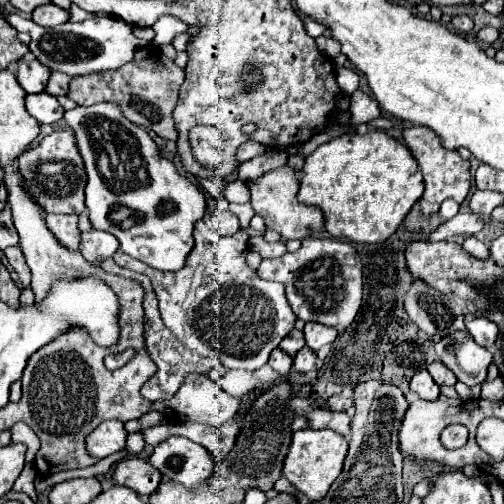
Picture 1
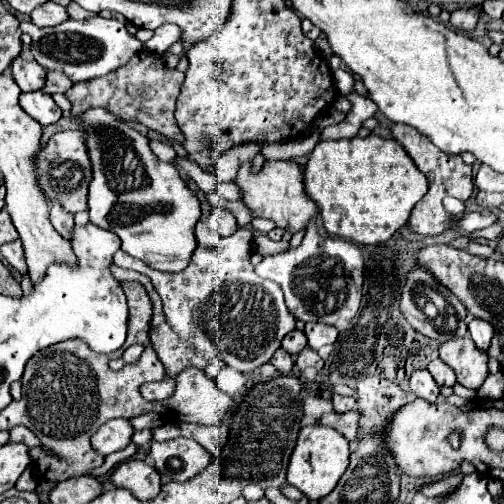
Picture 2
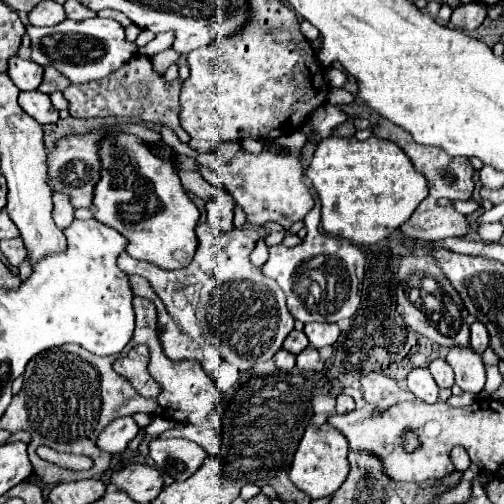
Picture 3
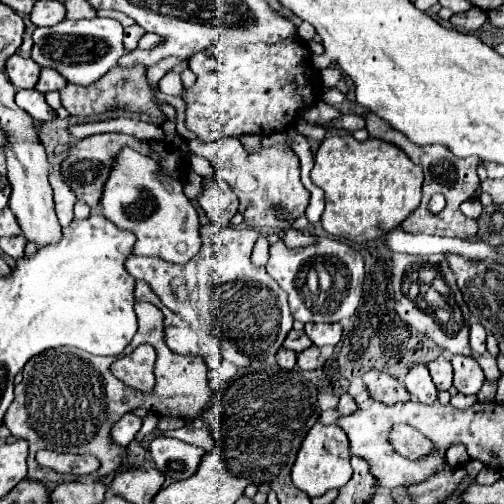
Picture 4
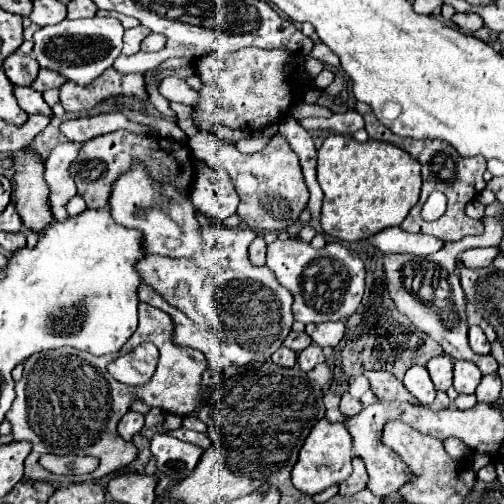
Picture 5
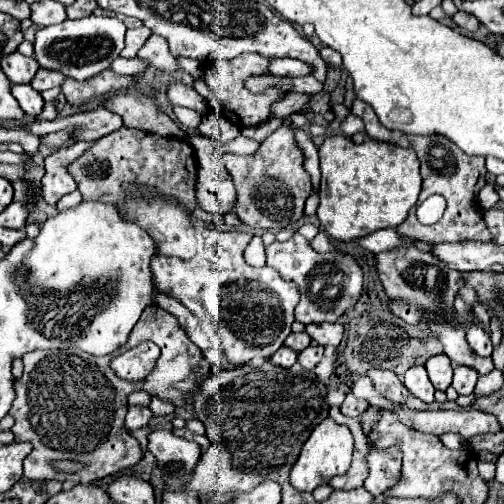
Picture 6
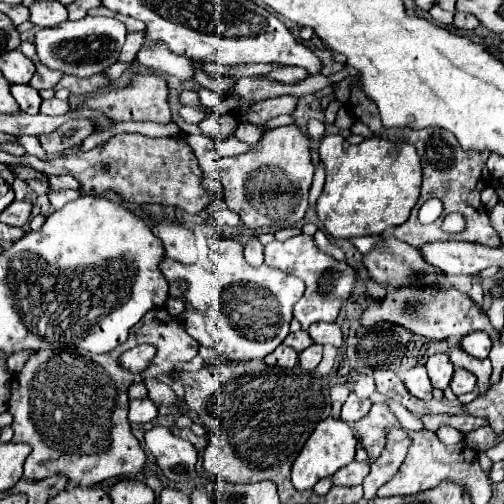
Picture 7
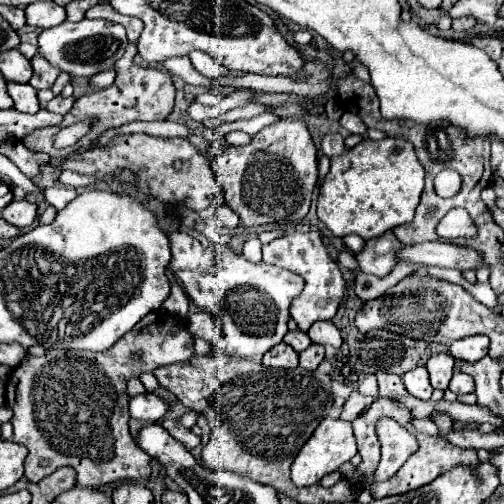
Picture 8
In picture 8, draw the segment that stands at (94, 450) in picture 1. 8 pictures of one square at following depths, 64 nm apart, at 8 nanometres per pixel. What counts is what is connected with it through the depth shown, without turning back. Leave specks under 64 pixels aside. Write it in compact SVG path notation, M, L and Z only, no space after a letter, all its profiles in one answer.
M140 394L130 398L130 416L142 422L156 422L166 414L168 406L156 394Z

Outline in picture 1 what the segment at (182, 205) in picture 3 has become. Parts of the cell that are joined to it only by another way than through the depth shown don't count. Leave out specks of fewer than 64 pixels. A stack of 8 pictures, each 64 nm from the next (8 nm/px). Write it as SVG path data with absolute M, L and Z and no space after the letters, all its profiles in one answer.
M100 102L92 106L78 106L64 112L68 128L76 136L76 146L84 160L86 182L86 208L90 212L90 222L96 230L110 232L118 238L120 250L132 258L156 268L156 270L180 270L194 246L192 228L206 212L206 198L200 188L188 178L180 176L174 162L160 154L158 144L150 134L132 124L120 110L116 102Z

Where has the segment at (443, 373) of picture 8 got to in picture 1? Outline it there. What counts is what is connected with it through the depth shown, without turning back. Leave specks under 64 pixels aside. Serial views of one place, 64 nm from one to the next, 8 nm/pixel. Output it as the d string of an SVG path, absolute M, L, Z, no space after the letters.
M438 360L428 366L428 372L432 374L432 378L434 378L434 382L436 382L438 386L454 386L454 384L458 382L456 376L454 376L454 372L448 370L444 364L440 364Z

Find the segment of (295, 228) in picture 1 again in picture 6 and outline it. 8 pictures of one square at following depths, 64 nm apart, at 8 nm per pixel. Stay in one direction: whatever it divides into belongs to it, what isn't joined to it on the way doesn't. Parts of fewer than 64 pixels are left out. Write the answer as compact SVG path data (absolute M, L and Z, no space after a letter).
M280 126L274 134L270 134L258 148L256 154L252 156L238 156L232 158L232 154L222 154L222 164L230 172L234 186L236 186L236 214L238 218L248 224L250 228L260 228L260 230L282 230L288 226L294 226L304 212L304 202L312 194L312 184L308 182L308 174L304 172L304 156L300 156L300 150L296 148L292 132L288 128Z

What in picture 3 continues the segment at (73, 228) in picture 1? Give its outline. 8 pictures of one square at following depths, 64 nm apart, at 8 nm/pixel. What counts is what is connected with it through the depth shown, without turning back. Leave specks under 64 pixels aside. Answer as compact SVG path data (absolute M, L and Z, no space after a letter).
M54 192L52 200L54 200L52 218L54 218L54 222L56 222L56 226L60 230L66 230L72 224L72 220L74 220L74 208L68 204L68 196L64 196L64 194Z

